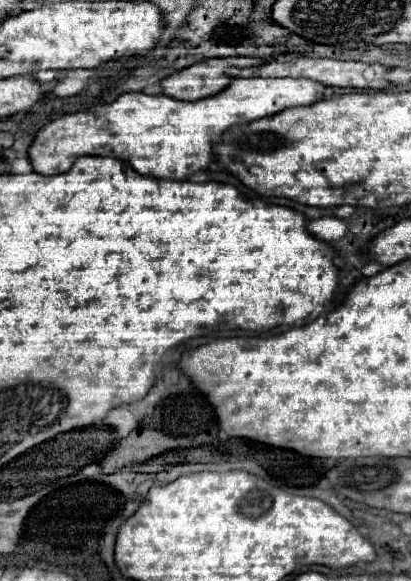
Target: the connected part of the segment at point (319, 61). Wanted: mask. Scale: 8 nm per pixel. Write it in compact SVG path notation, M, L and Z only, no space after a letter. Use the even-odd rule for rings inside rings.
M300 56L296 60L290 62L266 62L262 66L258 66L256 76L264 76L264 78L282 78L282 76L290 76L290 78L308 78L308 80L316 80L316 82L324 82L324 86L338 86L338 88L370 88L370 90L386 90L390 84L384 80L384 74L388 72L388 68L380 66L380 64L364 64L364 62L340 62L340 60L330 60L330 58L308 58L308 56Z

